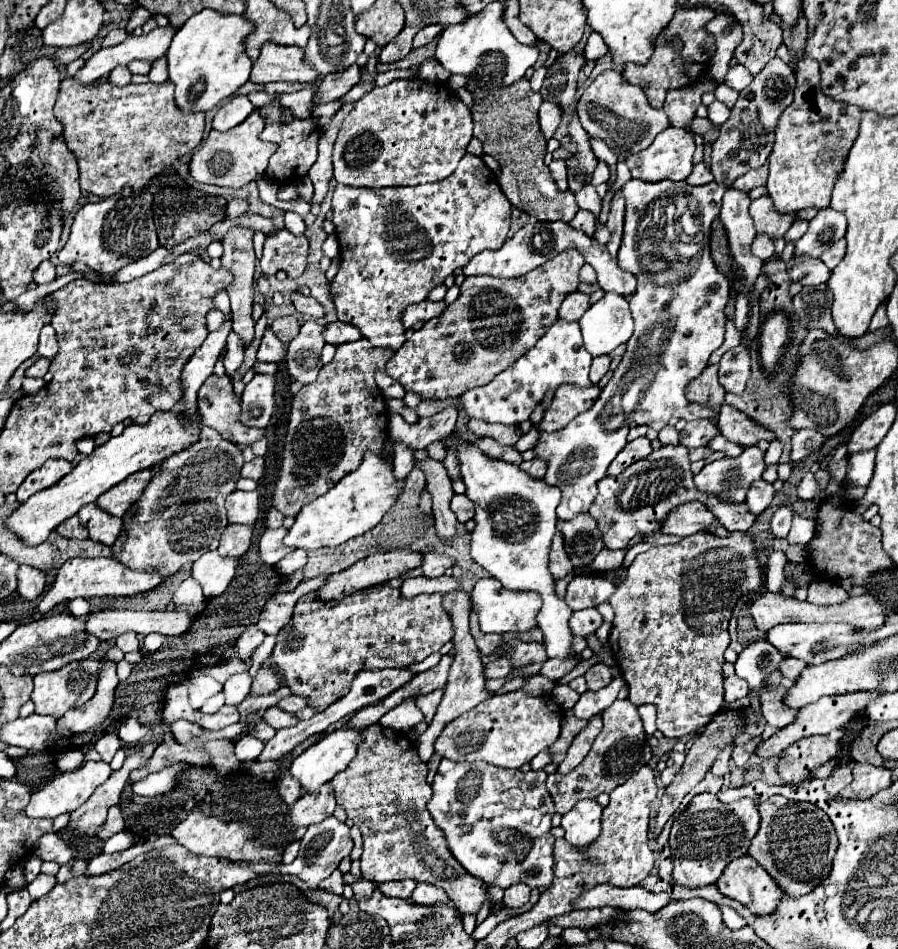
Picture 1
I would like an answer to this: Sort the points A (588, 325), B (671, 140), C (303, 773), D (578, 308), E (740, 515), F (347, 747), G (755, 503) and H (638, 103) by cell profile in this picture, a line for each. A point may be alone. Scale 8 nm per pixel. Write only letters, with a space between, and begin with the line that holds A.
A
B
C F
D
E
G
H

